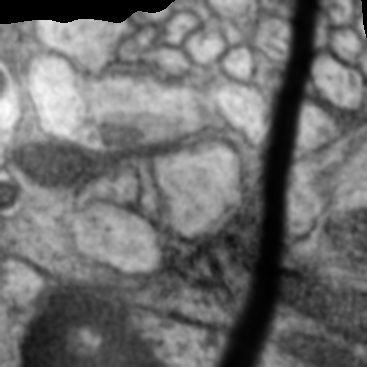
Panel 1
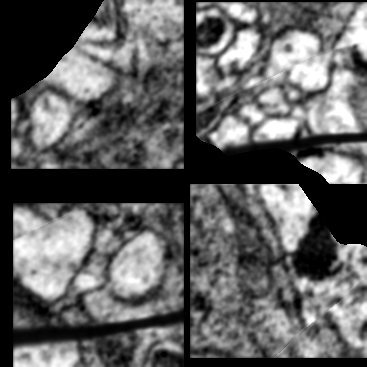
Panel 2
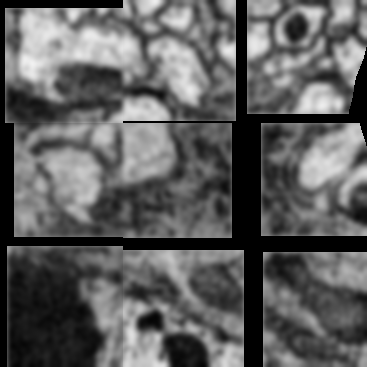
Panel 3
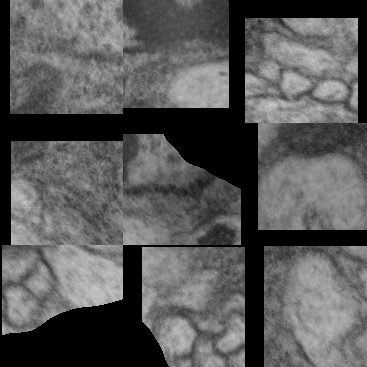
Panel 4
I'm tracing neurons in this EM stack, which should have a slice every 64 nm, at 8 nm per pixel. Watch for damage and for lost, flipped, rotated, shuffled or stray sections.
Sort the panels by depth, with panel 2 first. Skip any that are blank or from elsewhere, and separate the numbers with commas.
2, 3, 1, 4

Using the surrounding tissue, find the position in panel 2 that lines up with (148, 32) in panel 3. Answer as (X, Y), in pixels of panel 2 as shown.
(308, 105)

